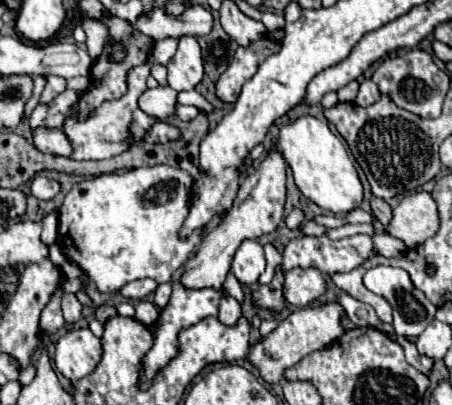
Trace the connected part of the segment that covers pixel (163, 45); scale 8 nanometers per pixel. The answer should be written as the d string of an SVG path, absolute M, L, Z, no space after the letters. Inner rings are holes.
M164 38L164 40L158 40L158 42L152 46L150 62L168 64L168 60L176 54L176 48L178 48L178 38Z

